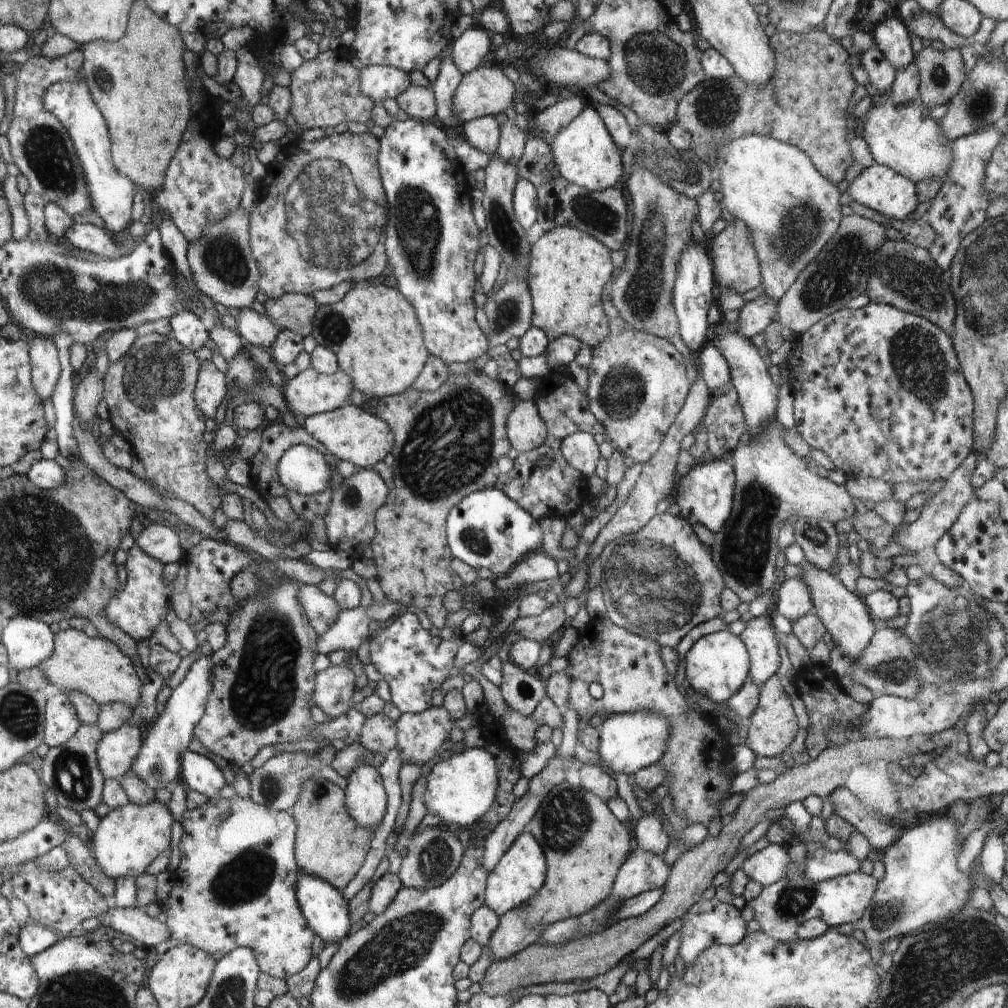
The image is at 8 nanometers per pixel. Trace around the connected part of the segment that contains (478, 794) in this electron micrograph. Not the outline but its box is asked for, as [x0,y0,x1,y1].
[424,747,498,828]

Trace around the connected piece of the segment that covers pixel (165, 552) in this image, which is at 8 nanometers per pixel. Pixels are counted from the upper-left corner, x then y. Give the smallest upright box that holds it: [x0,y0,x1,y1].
[135,524,182,564]

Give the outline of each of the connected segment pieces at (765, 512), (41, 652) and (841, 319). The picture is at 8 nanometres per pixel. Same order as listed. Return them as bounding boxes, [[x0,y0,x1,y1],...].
[[713,420,856,602],[2,616,54,672],[786,303,974,484]]

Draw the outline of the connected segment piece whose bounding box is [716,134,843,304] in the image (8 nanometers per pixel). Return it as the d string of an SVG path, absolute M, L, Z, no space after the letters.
M740 136L722 146L716 152L716 168L722 191L720 206L726 208L734 219L746 224L752 246L758 256L760 266L760 286L768 298L776 304L786 290L794 284L796 278L806 266L821 254L822 248L837 232L841 219L841 206L838 186L812 165L811 159L796 146L779 142L772 136Z

